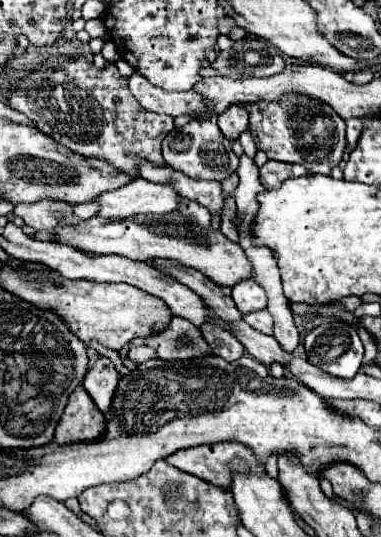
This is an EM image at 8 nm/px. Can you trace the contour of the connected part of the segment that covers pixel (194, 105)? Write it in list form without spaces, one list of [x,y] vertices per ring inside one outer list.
[[[135,71],[129,78],[129,89],[140,105],[153,113],[177,117],[177,115],[193,115],[203,109],[201,95],[191,91],[183,93],[165,93],[149,83],[145,77]]]

